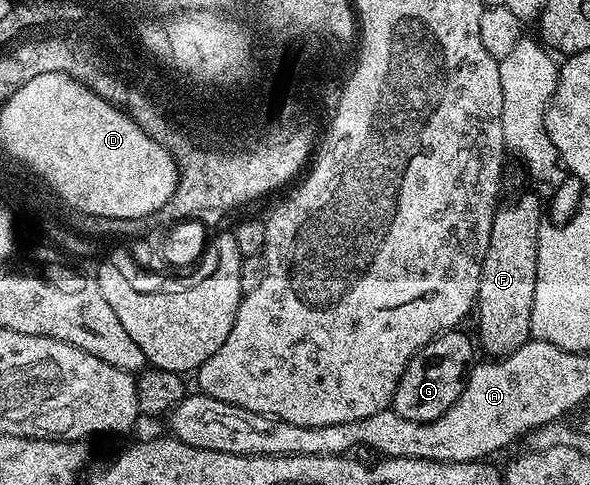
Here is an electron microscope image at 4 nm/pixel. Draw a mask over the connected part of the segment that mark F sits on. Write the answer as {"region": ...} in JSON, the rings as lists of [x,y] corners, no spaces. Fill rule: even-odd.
{"region":[[[531,191],[508,203],[506,200],[495,212],[493,229],[489,233],[489,249],[485,249],[485,261],[481,265],[481,285],[475,298],[477,315],[479,311],[477,343],[482,350],[484,347],[488,351],[488,356],[502,357],[513,353],[531,338],[540,226],[539,199]]]}

